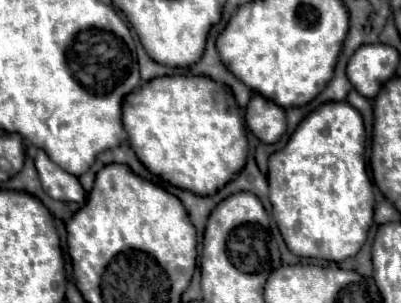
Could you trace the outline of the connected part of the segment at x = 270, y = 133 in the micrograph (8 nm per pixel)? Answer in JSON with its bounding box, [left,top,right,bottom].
[245,95,287,143]

